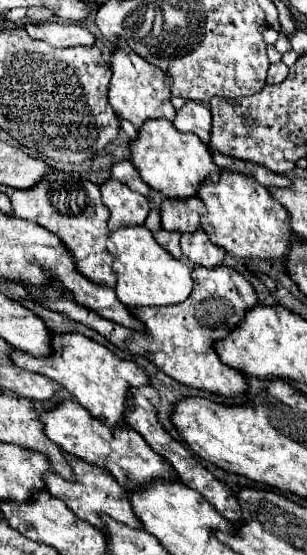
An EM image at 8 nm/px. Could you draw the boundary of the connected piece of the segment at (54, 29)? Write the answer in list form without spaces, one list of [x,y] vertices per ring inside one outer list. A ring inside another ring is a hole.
[[[39,23],[25,25],[29,37],[41,39],[53,47],[75,47],[75,45],[93,45],[95,37],[79,25],[61,25],[61,23]]]

